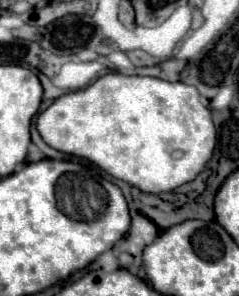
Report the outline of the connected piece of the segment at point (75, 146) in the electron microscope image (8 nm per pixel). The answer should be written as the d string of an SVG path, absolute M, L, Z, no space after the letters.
M109 72L87 88L57 98L37 116L37 130L51 148L87 158L109 176L151 194L171 192L177 186L195 180L211 160L213 148L217 144L211 110L205 106L195 86L149 76L123 76L117 72Z

